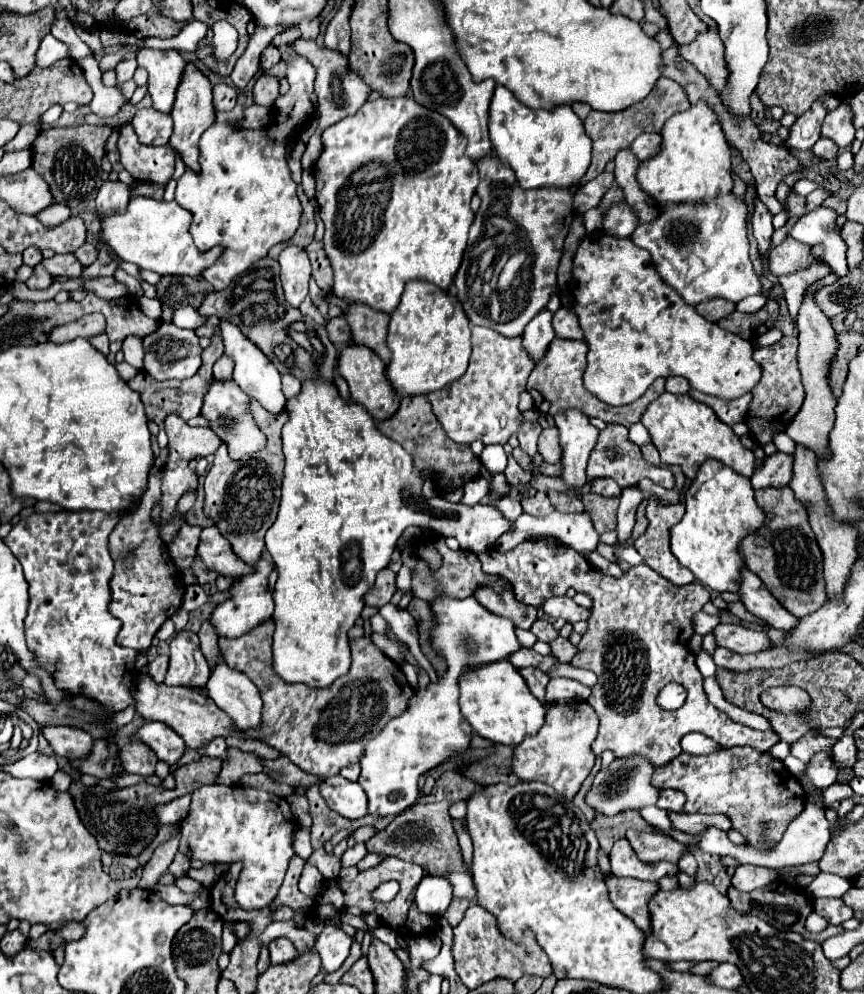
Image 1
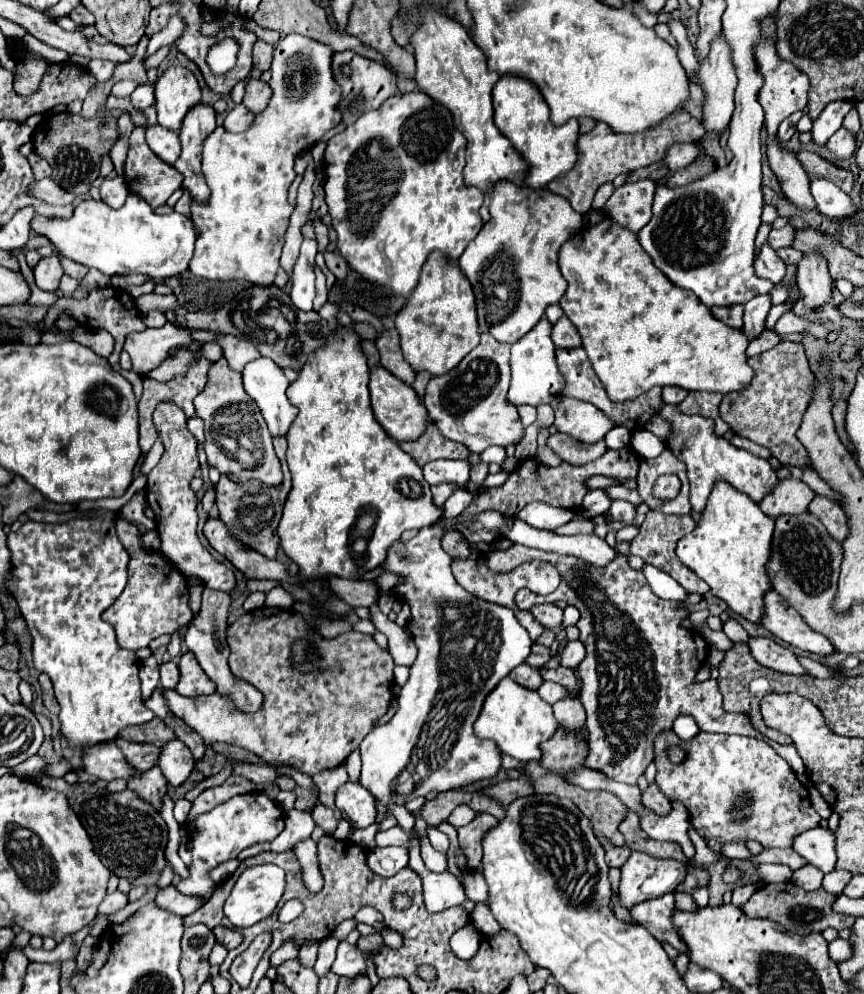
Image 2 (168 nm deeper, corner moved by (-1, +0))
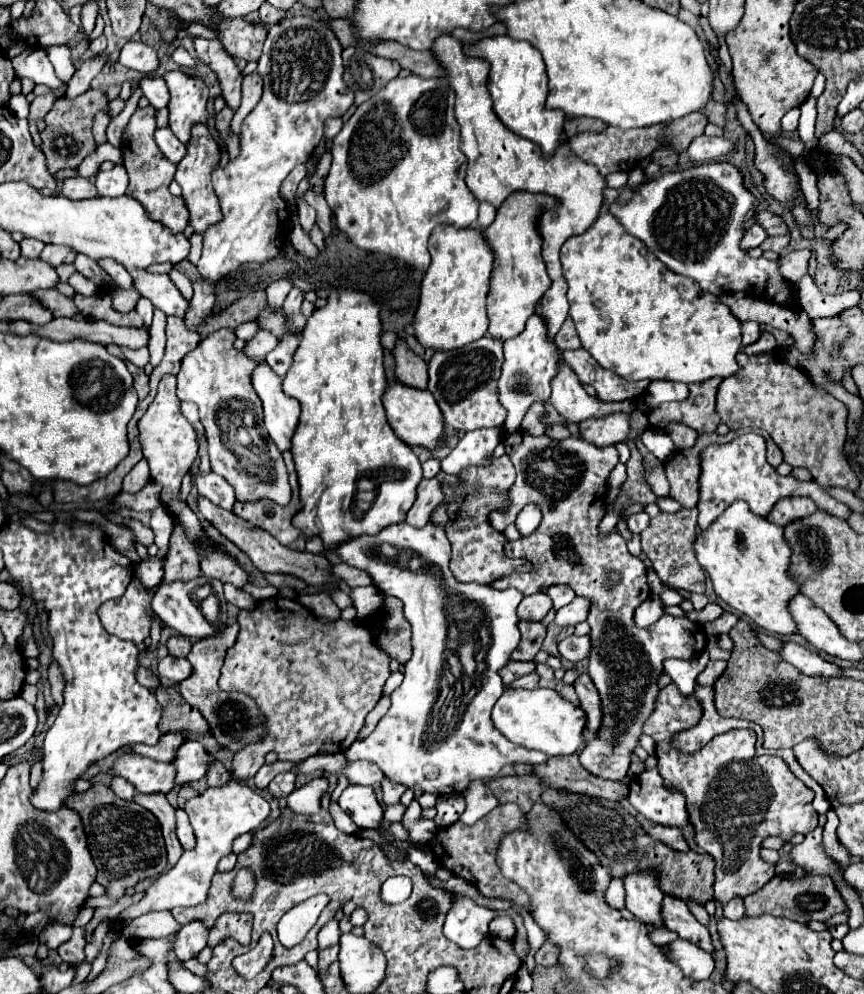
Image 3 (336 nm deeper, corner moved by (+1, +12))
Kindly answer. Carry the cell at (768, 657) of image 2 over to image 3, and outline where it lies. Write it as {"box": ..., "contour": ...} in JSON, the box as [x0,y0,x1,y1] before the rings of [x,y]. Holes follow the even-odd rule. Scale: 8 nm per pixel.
{"box":[780,642,842,678],"contour":[[[784,642],[782,650],[780,650],[780,656],[786,662],[794,664],[806,676],[830,676],[830,678],[840,678],[842,676],[842,670],[836,664],[826,662],[824,658],[820,658],[820,654],[804,648],[804,646],[798,646],[794,642]]]}

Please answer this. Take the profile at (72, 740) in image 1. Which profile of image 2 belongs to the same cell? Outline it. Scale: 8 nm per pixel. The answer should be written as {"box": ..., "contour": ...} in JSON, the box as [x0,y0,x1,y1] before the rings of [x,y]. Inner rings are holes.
{"box":[82,742,134,782],"contour":[[[98,742],[82,748],[82,764],[88,774],[106,782],[114,778],[128,780],[134,774],[114,742]]]}

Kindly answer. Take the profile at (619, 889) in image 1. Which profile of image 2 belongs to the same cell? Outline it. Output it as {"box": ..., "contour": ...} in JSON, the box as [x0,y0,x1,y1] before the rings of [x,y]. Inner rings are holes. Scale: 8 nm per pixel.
{"box":[630,894,686,952],"contour":[[[666,894],[634,904],[630,908],[630,914],[632,920],[644,924],[658,942],[662,944],[666,942],[674,946],[678,952],[686,952],[686,948],[680,944],[680,936],[676,936],[676,928],[672,928],[672,910],[674,910],[672,894]]]}

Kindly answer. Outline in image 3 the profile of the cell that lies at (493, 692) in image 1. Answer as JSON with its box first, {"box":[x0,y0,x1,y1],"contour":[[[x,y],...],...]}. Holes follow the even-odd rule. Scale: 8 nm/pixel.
{"box":[492,690,588,756],"contour":[[[506,690],[492,710],[492,720],[510,742],[540,750],[548,756],[568,756],[584,748],[584,730],[588,722],[586,712],[564,700],[556,690]]]}

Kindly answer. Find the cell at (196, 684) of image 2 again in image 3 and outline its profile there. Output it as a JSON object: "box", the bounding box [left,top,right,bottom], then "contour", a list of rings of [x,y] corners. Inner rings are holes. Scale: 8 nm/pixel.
{"box":[178,624,266,754],"contour":[[[232,624],[228,626],[224,632],[212,636],[212,638],[204,638],[204,640],[198,640],[194,646],[192,646],[192,652],[188,654],[188,660],[194,668],[192,676],[182,680],[178,684],[178,690],[182,692],[184,700],[192,706],[196,706],[202,716],[206,718],[208,722],[208,728],[210,728],[210,734],[216,738],[218,746],[226,748],[228,752],[236,754],[240,752],[244,746],[248,744],[254,744],[258,740],[262,740],[266,736],[266,718],[264,714],[258,710],[254,698],[250,698],[248,694],[240,694],[240,692],[222,692],[218,688],[218,678],[220,678],[220,668],[224,664],[224,656],[226,656],[226,650],[236,642],[236,636],[238,636],[238,630],[240,626],[238,624]]]}

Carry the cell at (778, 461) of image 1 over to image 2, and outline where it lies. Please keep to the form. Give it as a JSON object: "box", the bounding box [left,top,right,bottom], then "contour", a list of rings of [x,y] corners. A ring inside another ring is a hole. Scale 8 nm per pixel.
{"box":[760,476,814,518],"contour":[[[788,476],[780,478],[772,492],[760,500],[760,508],[772,518],[780,514],[800,514],[806,512],[808,500],[812,500],[812,496],[814,492],[802,480]]]}

